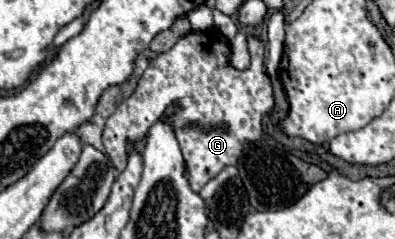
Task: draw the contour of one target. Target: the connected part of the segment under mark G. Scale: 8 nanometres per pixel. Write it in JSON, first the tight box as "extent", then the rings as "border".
{"extent":[102,28,274,192],"border":[[[212,28],[212,34],[208,30],[182,36],[168,52],[150,60],[136,92],[106,120],[102,142],[112,164],[122,172],[126,166],[127,144],[144,140],[154,122],[162,120],[166,108],[176,106],[176,112],[170,114],[166,122],[172,126],[182,148],[192,190],[200,192],[202,186],[226,166],[236,166],[242,146],[260,140],[262,118],[274,112],[272,84],[264,66],[264,42],[258,36],[248,36],[248,52],[252,60],[250,68],[236,70],[230,62],[230,42]]]}

